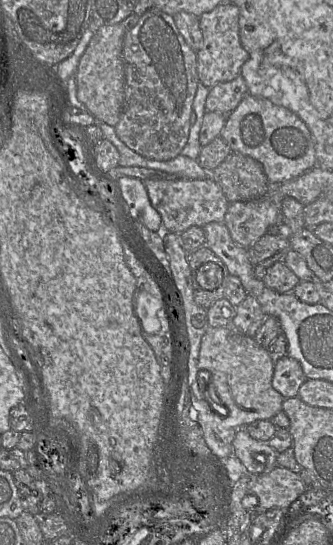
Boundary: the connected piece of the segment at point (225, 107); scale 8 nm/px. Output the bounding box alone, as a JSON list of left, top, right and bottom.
[205,75,248,114]

